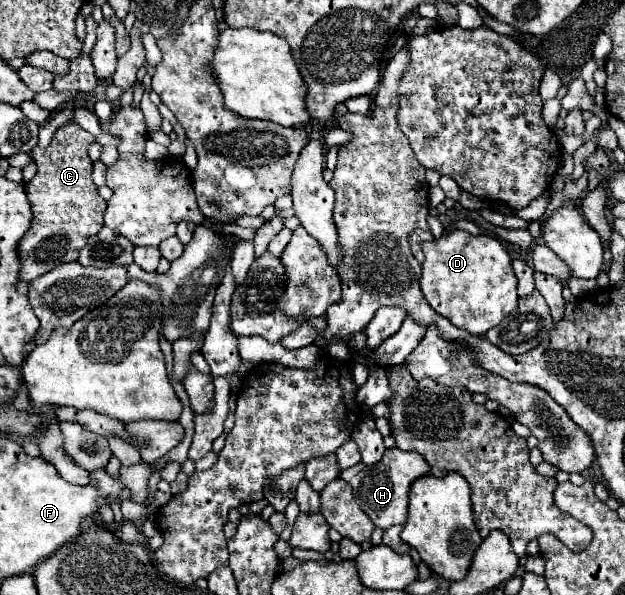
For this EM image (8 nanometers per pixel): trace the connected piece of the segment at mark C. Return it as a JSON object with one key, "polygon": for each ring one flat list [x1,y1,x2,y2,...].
{"polygon":[[68,122,54,134,48,148,40,150,36,146,32,150,38,174,26,184,34,218,30,230,18,244,20,258,24,260,20,272,22,280,32,282,58,264,78,260,78,252,86,240,104,226,102,214,106,202,100,198,98,188,92,182,92,160,88,156,88,148,94,142,96,138,82,130,80,124]]}

